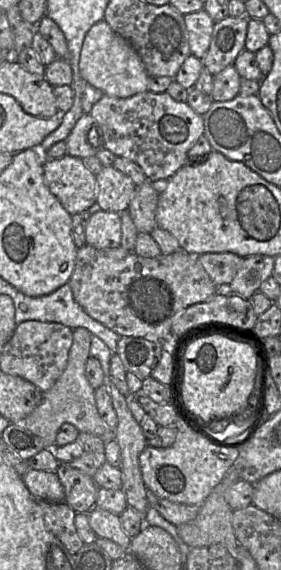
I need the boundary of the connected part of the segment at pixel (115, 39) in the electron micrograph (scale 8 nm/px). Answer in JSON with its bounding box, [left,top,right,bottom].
[79,20,149,98]

